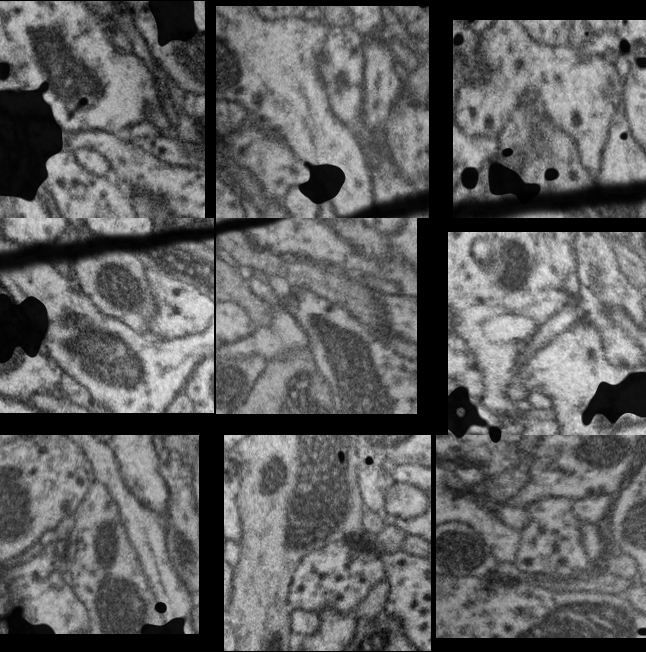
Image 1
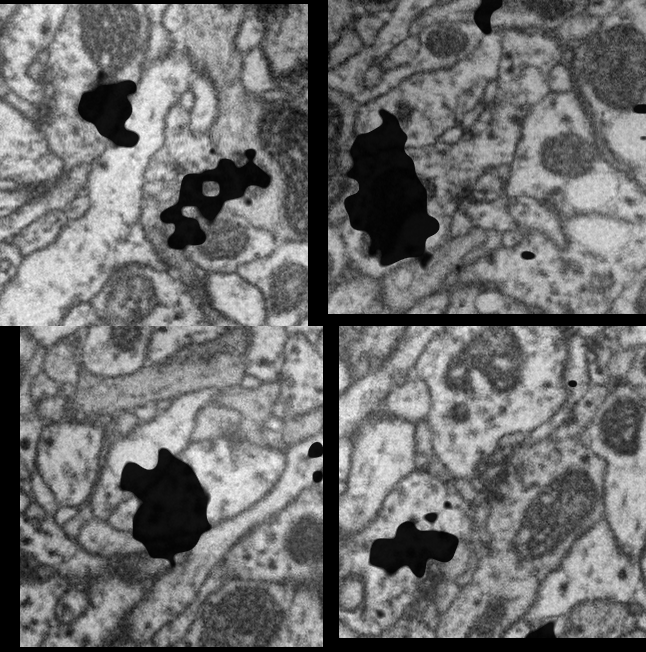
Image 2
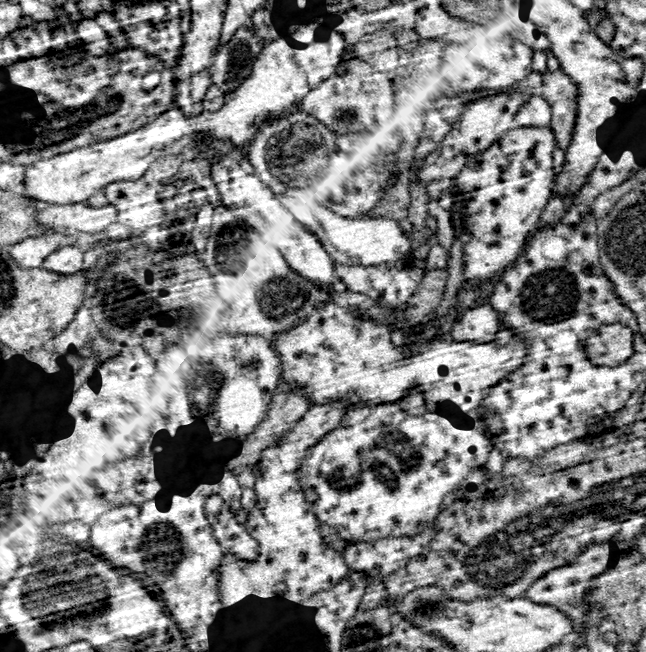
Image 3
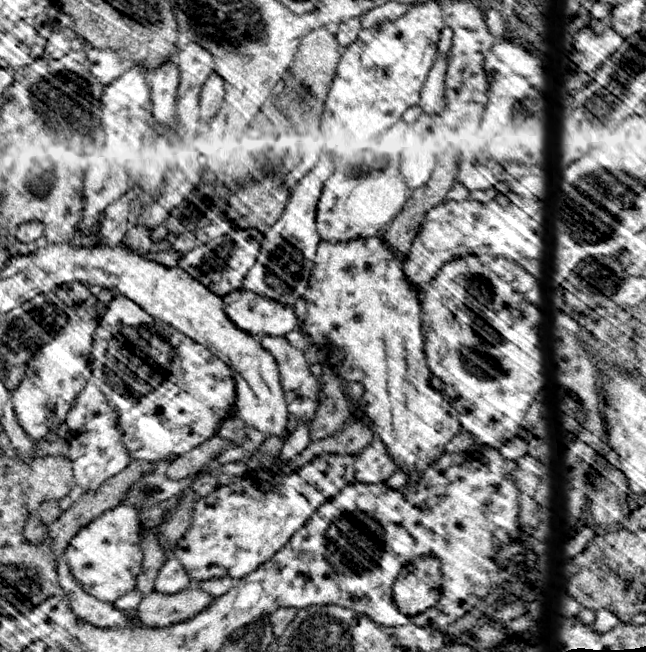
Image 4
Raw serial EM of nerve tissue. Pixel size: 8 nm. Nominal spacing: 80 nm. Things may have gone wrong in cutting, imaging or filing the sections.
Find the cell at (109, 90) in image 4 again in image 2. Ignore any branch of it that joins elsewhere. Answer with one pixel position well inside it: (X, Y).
(72, 271)

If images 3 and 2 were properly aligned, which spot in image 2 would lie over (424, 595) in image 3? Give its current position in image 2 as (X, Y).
(608, 422)

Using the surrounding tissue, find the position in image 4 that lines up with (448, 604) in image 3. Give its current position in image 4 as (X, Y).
(591, 366)

